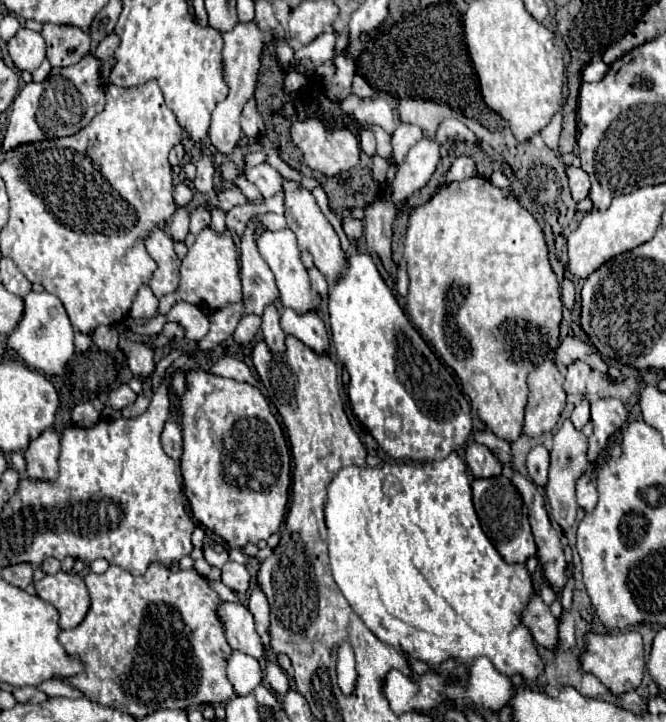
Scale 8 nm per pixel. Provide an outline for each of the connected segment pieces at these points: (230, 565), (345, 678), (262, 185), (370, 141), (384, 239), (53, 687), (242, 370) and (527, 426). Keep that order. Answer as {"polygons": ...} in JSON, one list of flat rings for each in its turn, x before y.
{"polygons":[[[226,562,222,566,222,582,234,590,236,594,244,596,250,588,250,582,252,582,252,576,250,572,246,570,244,564,236,564,236,562]],[[342,642,336,652,336,672,338,672,338,686,344,696,350,696,356,688,356,656,350,642]],[[266,162,246,170,246,174,248,174,250,182,254,182,260,188,264,198,274,196,282,186,282,174]],[[364,128,360,132,360,148,368,154,368,156,374,156,376,154,376,140,374,140,374,132]],[[378,200,364,208,364,238,368,252,376,254,386,270,392,268,392,222,396,218,396,206,390,200]],[[48,680,48,682,40,684,38,688,40,688,44,694,48,694,48,696,66,696,66,698,80,698,80,696,84,696,82,690,70,686,70,684,66,684,66,682,62,682,62,680]],[[232,356,220,358,220,360,214,364,212,374,218,374,218,376,222,376,222,378,242,380,242,382,248,382,248,384,256,384,256,380,254,380,250,368,248,368,244,362,232,358]],[[546,360,542,366,530,372,530,398,524,420,524,432,528,436,546,434,556,426,560,412,566,406,566,392,562,384,564,374,556,368,552,360]]]}

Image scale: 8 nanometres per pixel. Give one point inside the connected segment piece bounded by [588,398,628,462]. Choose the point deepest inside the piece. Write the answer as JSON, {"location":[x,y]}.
{"location":[608,415]}

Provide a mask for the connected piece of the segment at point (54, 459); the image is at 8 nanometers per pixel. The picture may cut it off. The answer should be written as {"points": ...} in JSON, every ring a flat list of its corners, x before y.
{"points":[[48,428,30,444,24,452,26,456,26,474,30,480,56,480,58,476,58,454,60,454,60,436,56,430]]}

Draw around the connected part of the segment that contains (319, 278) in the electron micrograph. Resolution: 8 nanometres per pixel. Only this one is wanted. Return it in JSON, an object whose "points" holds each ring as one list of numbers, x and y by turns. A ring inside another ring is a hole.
{"points":[[310,268,308,274,310,274,312,290,318,294,318,298,320,298,322,302,326,302,326,298,328,298,328,282,326,282,324,274,322,274,318,268]]}

